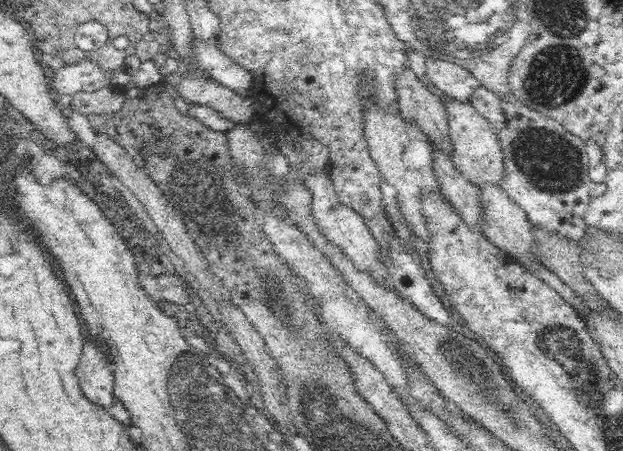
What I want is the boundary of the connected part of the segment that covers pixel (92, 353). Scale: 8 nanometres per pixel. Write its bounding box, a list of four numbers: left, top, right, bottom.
[76,340,115,410]

